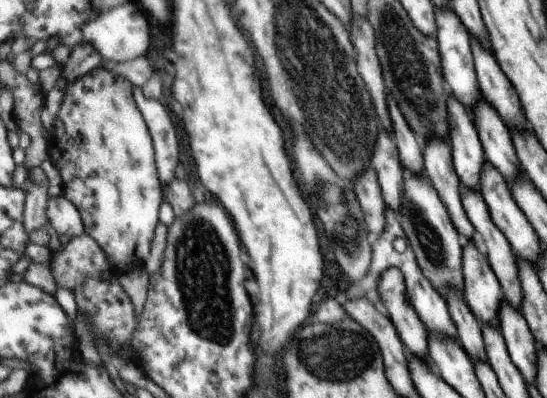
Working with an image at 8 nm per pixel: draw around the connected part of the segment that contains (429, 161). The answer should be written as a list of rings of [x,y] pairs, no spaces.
[[[434,137],[429,145],[425,144],[422,151],[424,177],[437,190],[443,205],[446,206],[447,213],[450,214],[450,220],[463,241],[473,242],[478,246],[479,253],[485,256],[485,246],[481,236],[475,229],[467,216],[465,215],[461,196],[459,195],[460,181],[455,173],[452,159],[450,156],[450,147],[446,141]]]

